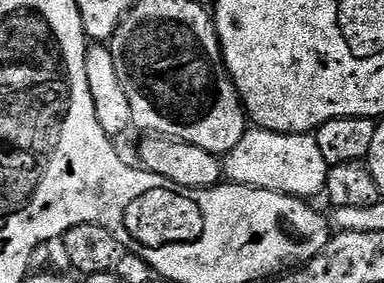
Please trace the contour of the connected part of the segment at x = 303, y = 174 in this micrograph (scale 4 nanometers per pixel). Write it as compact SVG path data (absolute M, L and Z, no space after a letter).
M260 128L246 129L236 151L227 158L227 174L239 186L254 186L267 192L289 194L292 198L313 200L324 191L329 162L323 160L316 137L308 134L280 134Z

